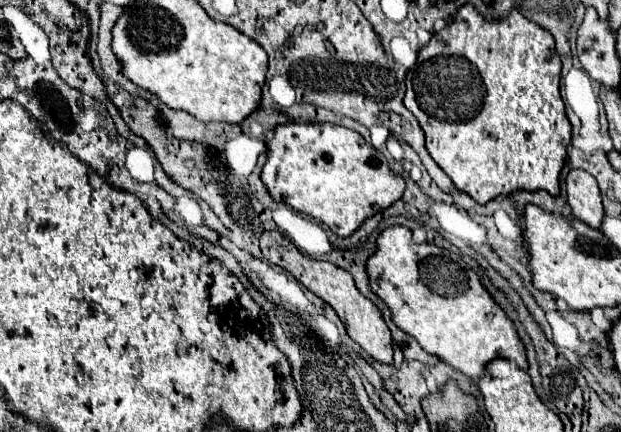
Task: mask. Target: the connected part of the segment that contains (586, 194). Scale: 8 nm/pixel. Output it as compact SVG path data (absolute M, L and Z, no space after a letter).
M571 170L565 180L567 186L567 204L575 218L585 224L599 228L603 220L603 204L597 180L585 170Z

